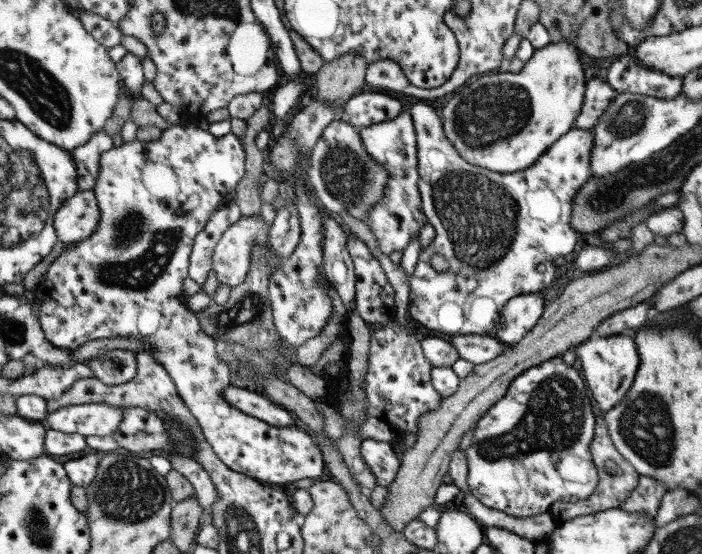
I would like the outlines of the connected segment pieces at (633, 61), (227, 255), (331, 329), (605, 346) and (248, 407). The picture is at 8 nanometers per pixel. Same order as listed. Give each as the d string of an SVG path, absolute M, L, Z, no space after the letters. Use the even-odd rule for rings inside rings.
M630 53L616 57L605 81L617 92L633 92L664 100L670 100L682 91L682 79L647 69Z
M258 213L252 216L240 217L240 220L236 224L233 224L224 231L224 234L219 238L215 246L212 260L212 270L216 272L220 283L235 287L244 282L246 277L248 277L248 271L250 271L250 257L256 243L261 244L266 250L268 270L274 273L276 269L280 268L283 262L280 262L279 256L275 255L275 252L271 249L269 230L270 226L264 222L264 217L261 213Z
M326 281L325 284L327 284L327 294L333 300L333 315L318 336L310 338L310 340L307 340L296 349L298 363L309 367L322 358L322 354L326 352L328 346L332 344L336 336L341 332L341 321L348 315L347 308L331 282Z
M629 333L607 337L595 335L570 350L580 358L583 366L582 377L602 414L614 409L632 386L639 367L640 357L632 336Z
M233 385L225 386L222 392L223 399L230 402L232 407L258 420L263 420L266 424L277 427L298 425L294 414L276 405L264 394Z

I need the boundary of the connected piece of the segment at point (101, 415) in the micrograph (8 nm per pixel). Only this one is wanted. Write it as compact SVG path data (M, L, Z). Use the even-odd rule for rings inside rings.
M86 404L62 407L47 415L43 422L47 429L87 437L110 436L124 419L122 407Z

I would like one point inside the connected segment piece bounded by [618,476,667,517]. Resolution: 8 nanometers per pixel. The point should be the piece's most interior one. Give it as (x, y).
(645, 499)

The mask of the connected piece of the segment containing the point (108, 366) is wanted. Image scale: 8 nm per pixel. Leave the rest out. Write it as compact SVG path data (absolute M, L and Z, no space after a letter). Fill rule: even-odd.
M114 349L96 358L82 360L93 370L93 376L107 385L117 385L134 378L137 371L136 353L126 349Z

